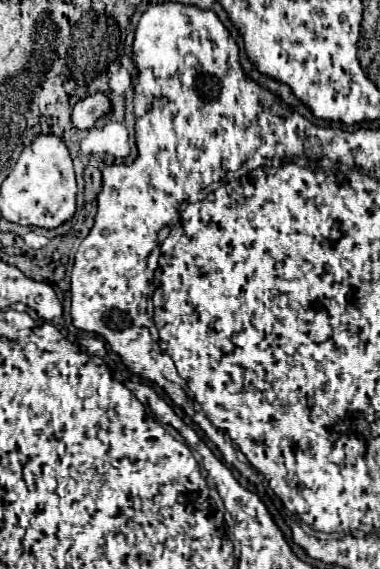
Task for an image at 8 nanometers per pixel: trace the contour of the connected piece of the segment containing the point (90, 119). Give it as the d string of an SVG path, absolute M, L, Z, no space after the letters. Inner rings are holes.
M91 94L73 108L73 124L81 130L93 128L99 116L105 116L111 112L111 102L105 94Z

